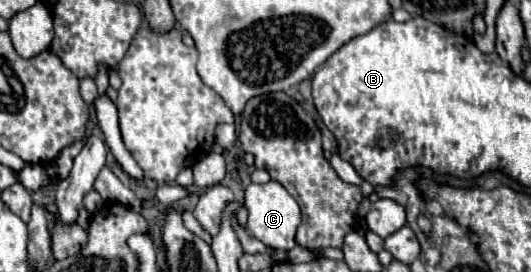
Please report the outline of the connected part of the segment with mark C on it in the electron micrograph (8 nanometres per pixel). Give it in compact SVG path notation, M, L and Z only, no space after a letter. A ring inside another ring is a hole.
M275 180L267 184L249 184L245 188L245 206L249 212L247 230L261 240L271 250L285 250L289 252L295 246L295 232L301 224L301 210L297 200Z

